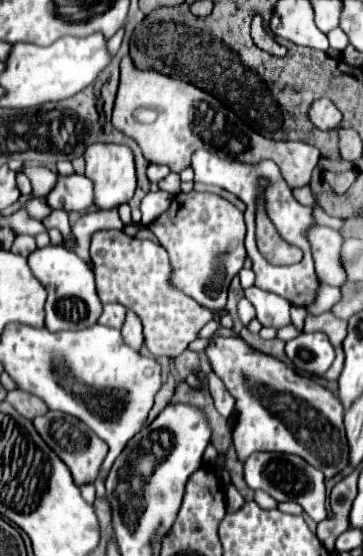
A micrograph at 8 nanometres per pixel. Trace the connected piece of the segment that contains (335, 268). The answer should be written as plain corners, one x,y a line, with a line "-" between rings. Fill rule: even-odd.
319,225
315,227
315,231
309,231
309,241
319,281
333,287
341,287
347,281
347,273
341,263
343,237
339,235
339,231

